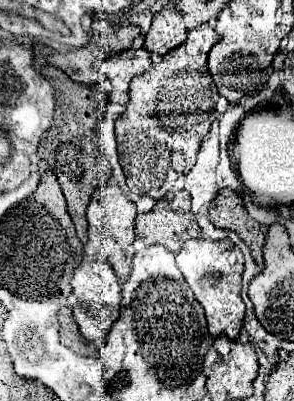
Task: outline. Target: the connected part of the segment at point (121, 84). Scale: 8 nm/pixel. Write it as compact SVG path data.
M127 49L101 63L101 71L111 79L113 89L121 91L121 103L129 101L129 81L151 67L147 49Z

